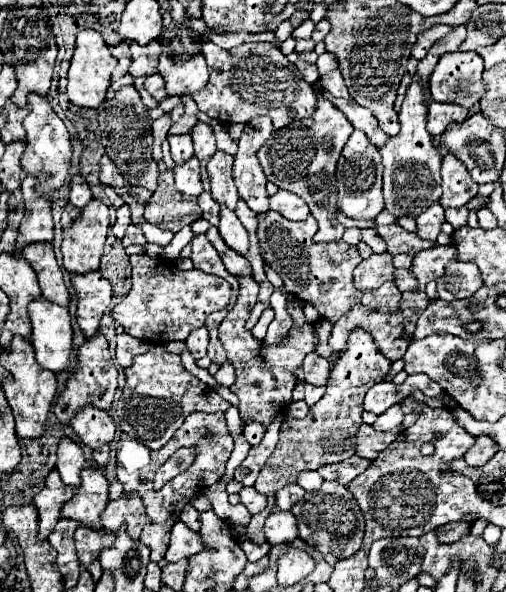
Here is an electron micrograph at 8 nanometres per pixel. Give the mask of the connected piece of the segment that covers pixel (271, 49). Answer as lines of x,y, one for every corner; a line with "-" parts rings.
212,41
202,43
202,55
210,69
210,81
202,91
192,93
198,109
222,123
246,123
248,105
254,115
268,115
276,129
294,121
310,118
316,110
317,97
312,85
301,77
293,63
272,43
244,43
232,49
220,49

